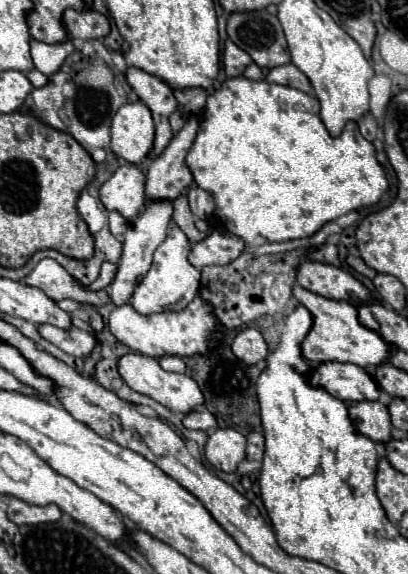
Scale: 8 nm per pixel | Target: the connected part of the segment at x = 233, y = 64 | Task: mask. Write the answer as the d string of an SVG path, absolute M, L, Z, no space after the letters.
M231 40L225 42L225 50L223 50L223 68L227 72L229 78L235 78L235 76L241 76L243 70L251 64L251 56L241 50L239 46L235 46Z

